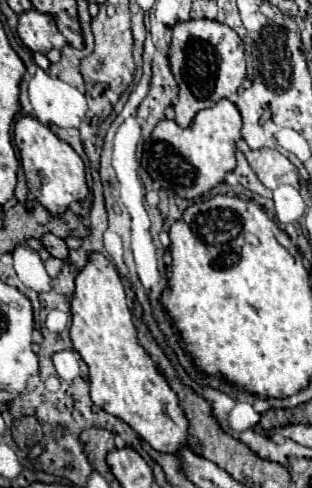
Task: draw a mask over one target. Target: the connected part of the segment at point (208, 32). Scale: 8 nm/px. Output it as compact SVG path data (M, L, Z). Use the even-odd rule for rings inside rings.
M190 19L190 21L178 23L172 29L168 63L176 83L180 85L178 103L174 105L174 111L176 111L174 121L180 127L188 127L198 111L206 107L214 107L220 99L228 99L230 95L234 95L246 77L246 59L244 59L242 39L238 37L234 29L212 19ZM200 53L202 53L202 59L206 55L202 63L196 61Z

